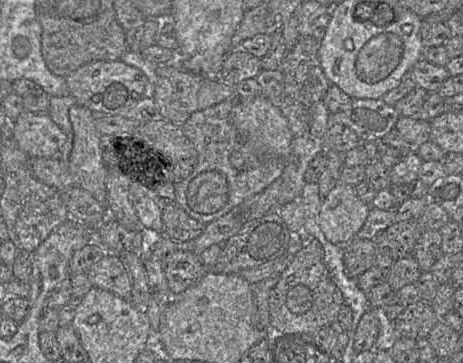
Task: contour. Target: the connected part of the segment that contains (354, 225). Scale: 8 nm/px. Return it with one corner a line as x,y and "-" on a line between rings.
338,183
323,198
319,224
326,239
335,245
345,245
357,237
371,206
363,202
355,186

